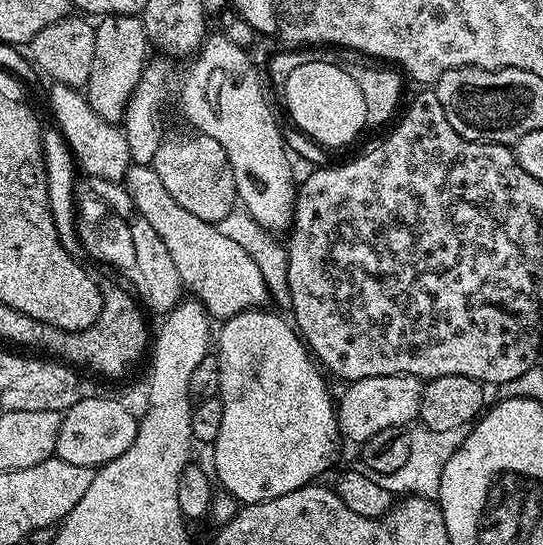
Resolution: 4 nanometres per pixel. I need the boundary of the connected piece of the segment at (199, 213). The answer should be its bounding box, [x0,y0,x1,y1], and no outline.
[151,133,238,225]

